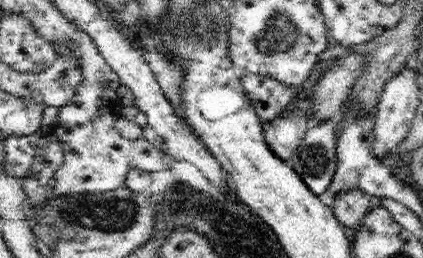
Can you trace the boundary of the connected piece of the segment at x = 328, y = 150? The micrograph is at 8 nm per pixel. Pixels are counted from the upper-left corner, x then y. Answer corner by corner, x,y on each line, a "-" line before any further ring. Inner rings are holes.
332,119
312,124
289,163
309,190
322,198
326,195
336,171
337,144

